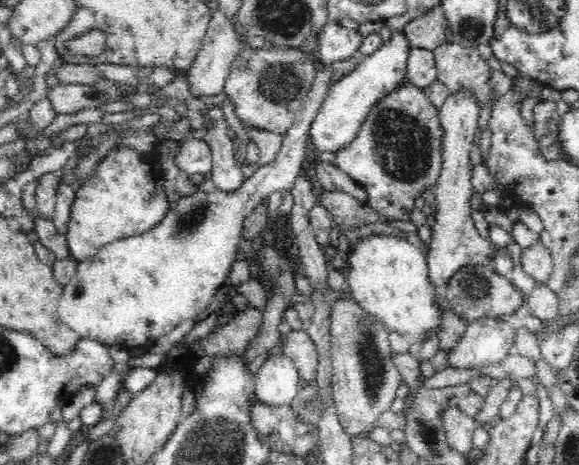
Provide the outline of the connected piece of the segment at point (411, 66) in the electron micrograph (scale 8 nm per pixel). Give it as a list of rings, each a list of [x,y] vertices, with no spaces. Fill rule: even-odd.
[[[413,48],[408,63],[408,79],[416,89],[424,90],[437,81],[434,50]]]

